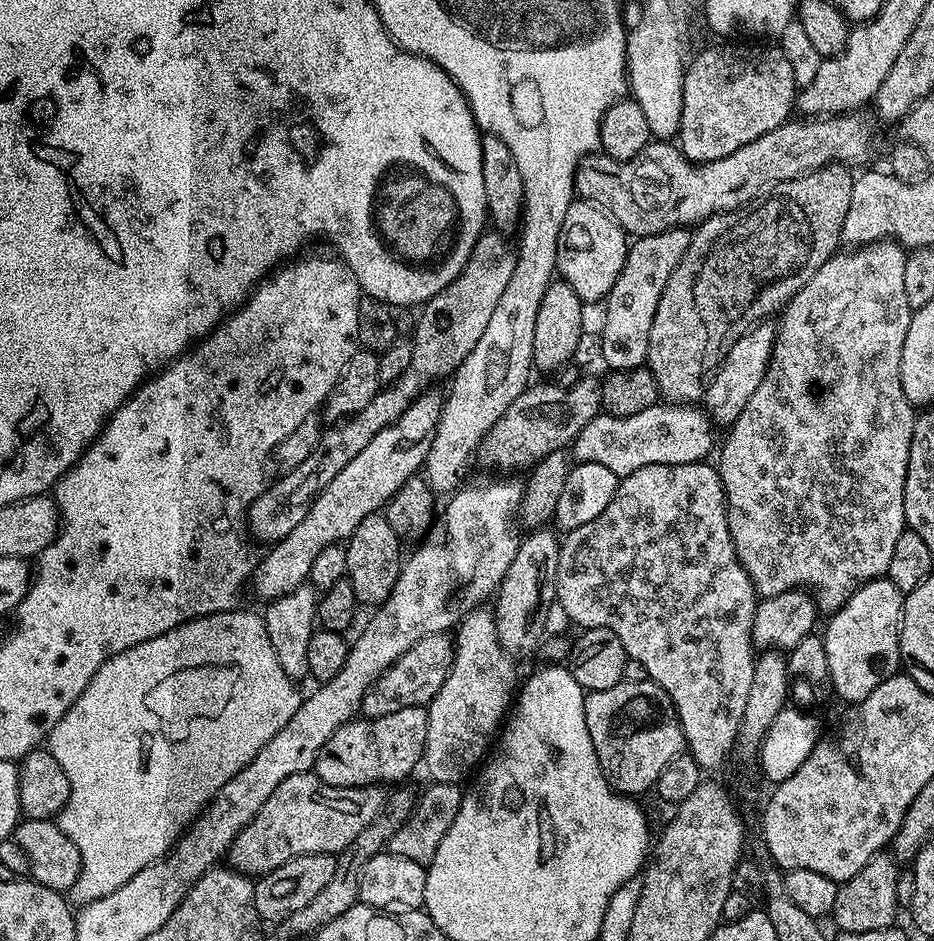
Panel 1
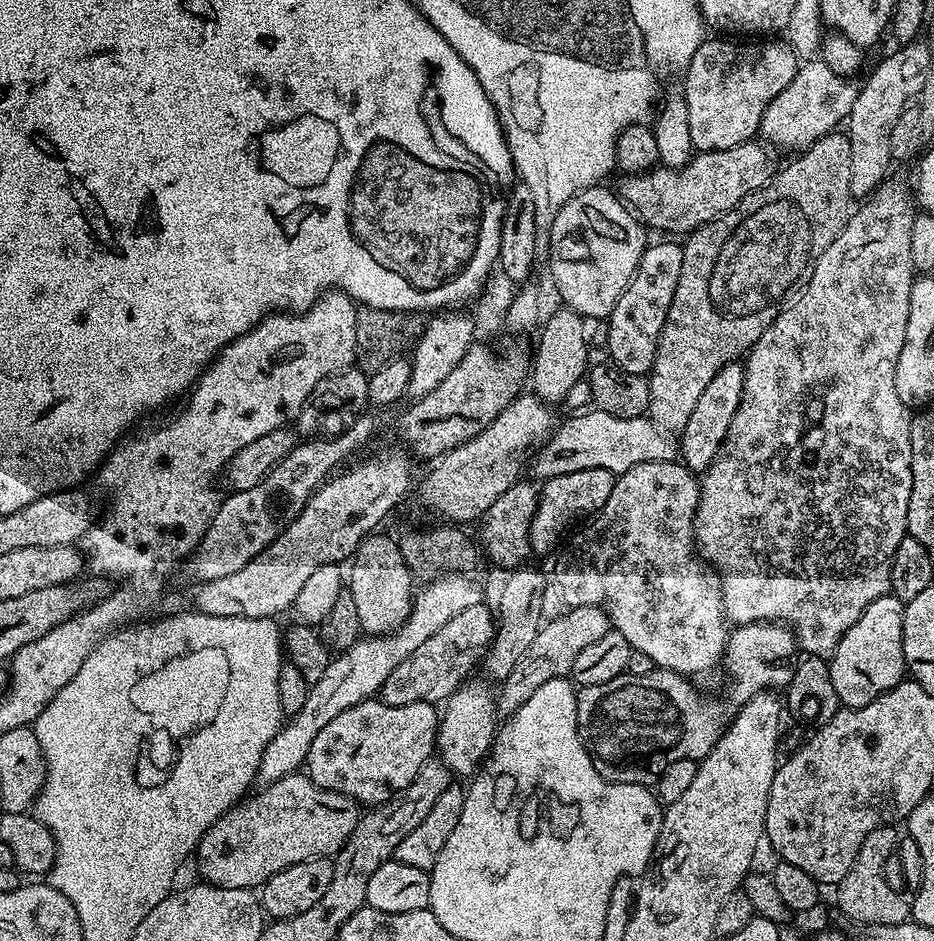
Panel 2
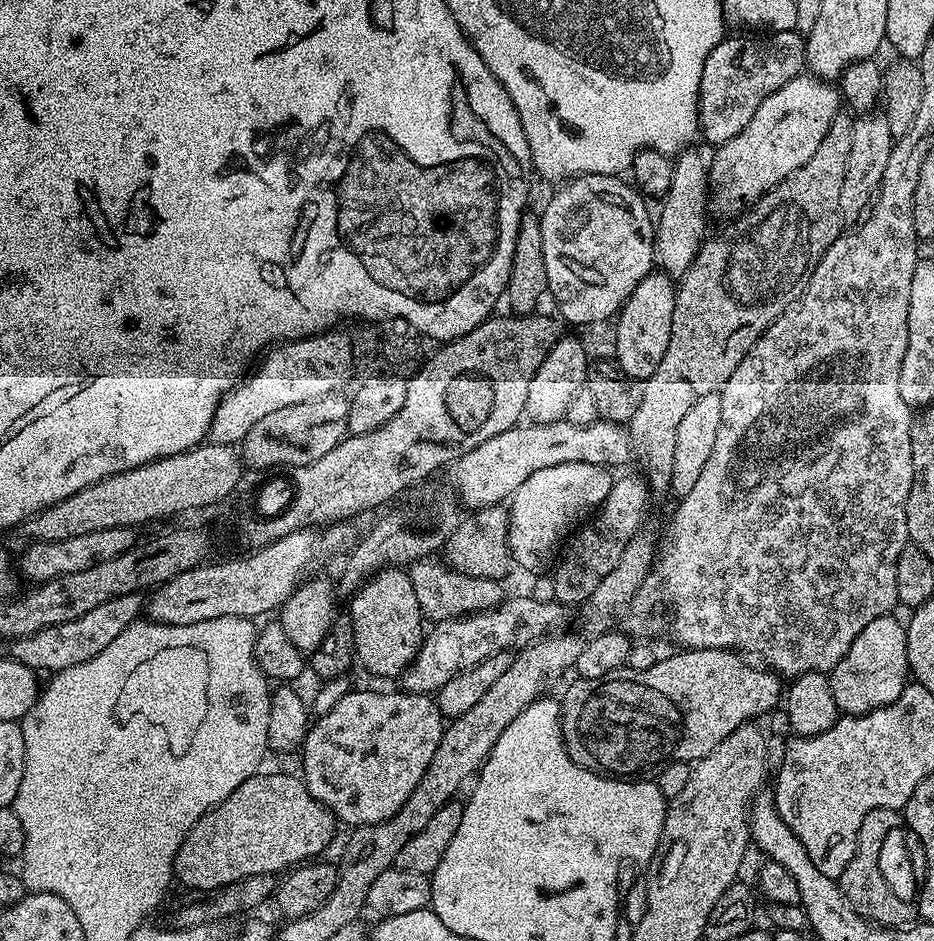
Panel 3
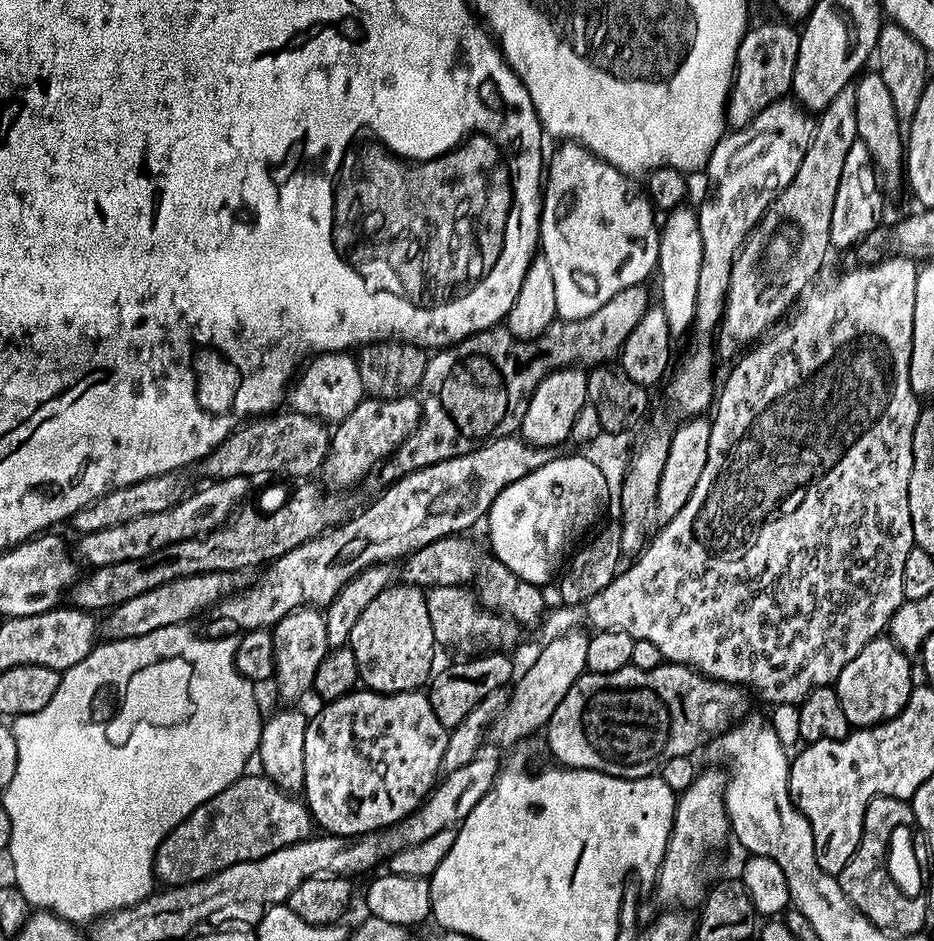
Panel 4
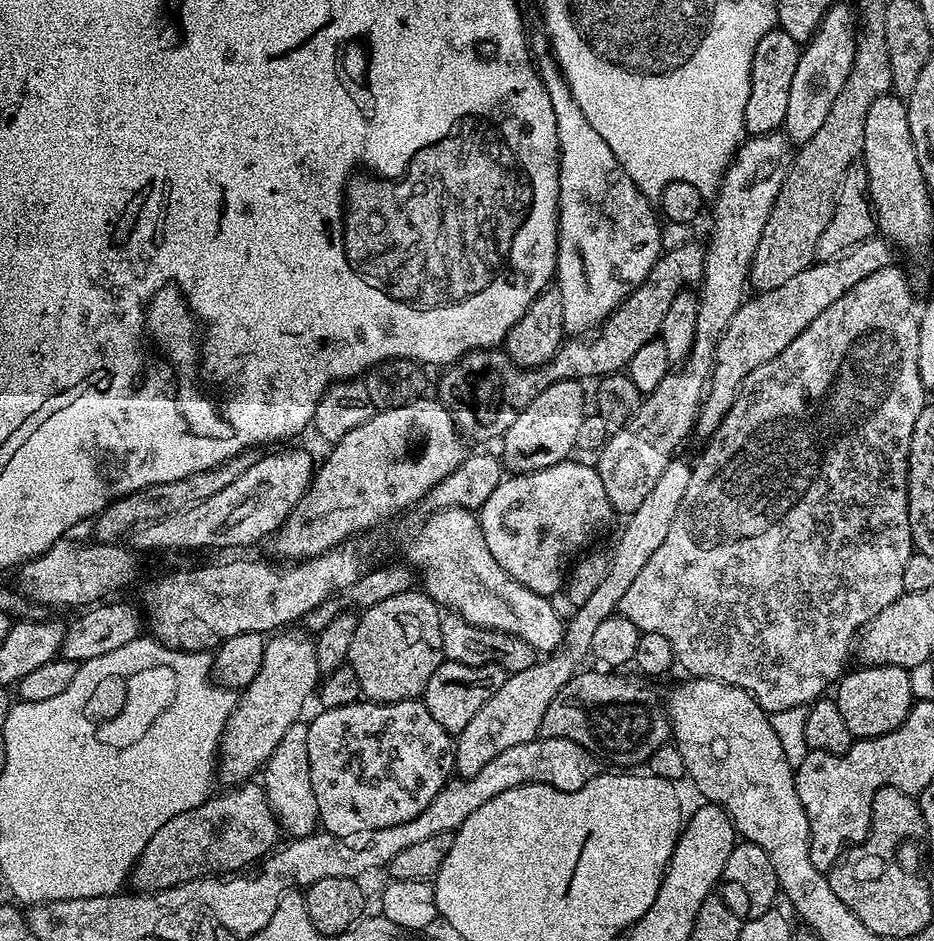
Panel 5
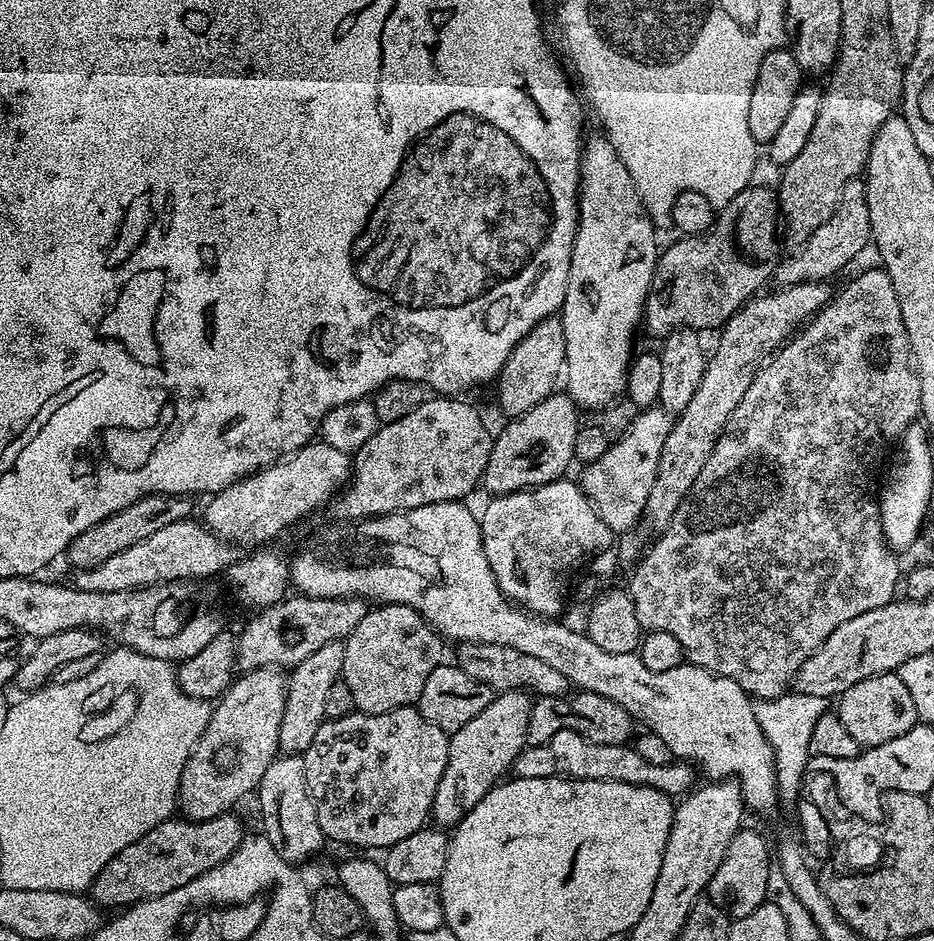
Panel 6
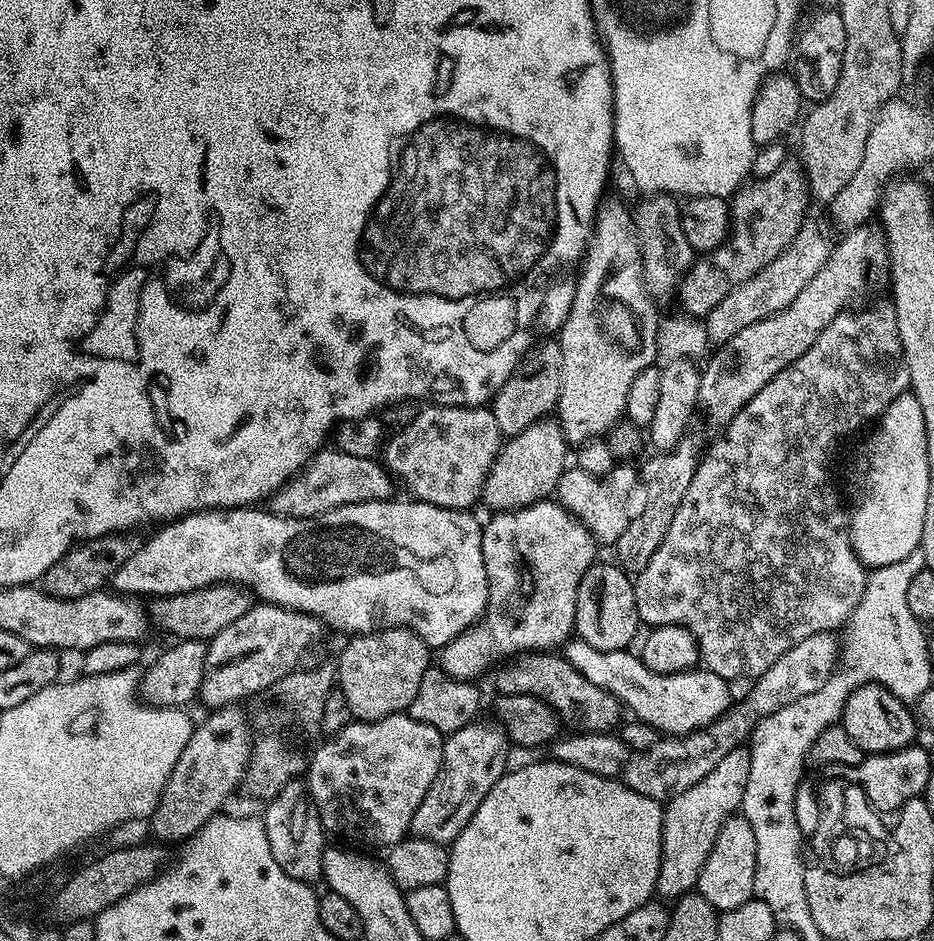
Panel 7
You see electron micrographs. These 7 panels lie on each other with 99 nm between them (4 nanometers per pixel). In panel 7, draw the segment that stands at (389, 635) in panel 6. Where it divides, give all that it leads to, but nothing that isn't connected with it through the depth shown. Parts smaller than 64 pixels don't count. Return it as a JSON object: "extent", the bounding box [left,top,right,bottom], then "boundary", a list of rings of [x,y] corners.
{"extent":[335,628,433,721],"boundary":[[[381,628],[379,632],[353,635],[349,640],[352,641],[341,650],[335,670],[353,721],[381,720],[407,713],[410,702],[418,695],[422,674],[433,663],[433,653],[423,635],[410,628]]]}

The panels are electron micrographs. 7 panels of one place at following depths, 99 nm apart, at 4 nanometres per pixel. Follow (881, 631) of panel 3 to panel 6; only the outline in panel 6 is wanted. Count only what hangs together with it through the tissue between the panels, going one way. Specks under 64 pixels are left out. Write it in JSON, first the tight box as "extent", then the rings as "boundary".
{"extent":[838,672,918,749],"boundary":[[[883,672],[862,682],[854,682],[854,686],[840,693],[838,703],[838,715],[861,749],[882,746],[882,742],[890,742],[890,738],[902,738],[902,734],[918,722],[914,698],[910,698],[906,682],[902,682],[896,672]]]}

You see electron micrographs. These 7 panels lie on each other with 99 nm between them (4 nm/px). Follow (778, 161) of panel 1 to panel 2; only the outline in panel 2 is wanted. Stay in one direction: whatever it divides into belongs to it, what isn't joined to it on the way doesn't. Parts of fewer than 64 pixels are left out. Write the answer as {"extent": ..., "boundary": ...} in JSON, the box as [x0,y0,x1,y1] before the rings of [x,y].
{"extent":[618,143,773,234],"boundary":[[[756,143],[716,148],[713,152],[697,151],[681,168],[657,166],[650,172],[621,175],[618,195],[632,209],[636,219],[649,229],[664,232],[660,234],[690,233],[738,206],[742,198],[772,179],[773,153],[763,143]]]}

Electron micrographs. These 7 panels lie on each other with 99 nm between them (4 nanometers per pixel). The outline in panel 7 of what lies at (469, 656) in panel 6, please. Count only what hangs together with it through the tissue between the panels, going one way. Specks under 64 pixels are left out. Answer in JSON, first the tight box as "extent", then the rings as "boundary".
{"extent":[492,650,621,733],"boundary":[[[548,650],[526,652],[505,659],[500,666],[501,668],[492,676],[492,684],[497,688],[495,691],[499,695],[538,698],[553,708],[561,721],[567,727],[569,724],[572,727],[569,729],[577,733],[611,733],[621,723],[620,700],[614,698],[614,694],[602,690],[602,686],[594,686],[590,678],[584,678],[582,674],[578,674],[578,670],[574,670],[574,666],[570,666],[570,662],[564,659],[563,655],[553,654]]]}

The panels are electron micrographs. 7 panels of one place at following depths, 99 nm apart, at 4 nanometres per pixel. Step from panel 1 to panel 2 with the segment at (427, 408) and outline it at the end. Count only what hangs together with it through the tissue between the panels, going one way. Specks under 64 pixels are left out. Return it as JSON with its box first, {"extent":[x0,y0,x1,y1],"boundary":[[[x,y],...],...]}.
{"extent":[195,451,412,618],"boundary":[[[403,451],[400,452],[384,452],[373,460],[364,460],[361,464],[354,465],[349,472],[344,472],[341,476],[336,474],[324,480],[304,508],[289,519],[288,525],[286,523],[283,525],[276,540],[270,542],[252,561],[234,574],[206,581],[195,589],[197,590],[195,611],[215,616],[242,618],[276,618],[279,612],[284,612],[287,608],[289,611],[296,603],[298,590],[302,590],[303,584],[310,578],[310,574],[314,574],[314,570],[318,570],[318,566],[340,564],[355,556],[356,547],[379,529],[376,527],[399,506],[400,499],[407,492],[409,495],[408,479],[412,476],[412,468],[408,465],[409,457]]]}

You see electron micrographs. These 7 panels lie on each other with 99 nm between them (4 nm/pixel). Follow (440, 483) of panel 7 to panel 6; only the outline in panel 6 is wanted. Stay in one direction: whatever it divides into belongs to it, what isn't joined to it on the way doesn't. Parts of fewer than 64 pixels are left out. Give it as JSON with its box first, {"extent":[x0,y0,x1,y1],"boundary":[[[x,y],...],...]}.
{"extent":[335,398,493,518],"boundary":[[[464,398],[425,399],[404,418],[381,423],[370,442],[356,451],[354,475],[335,501],[337,517],[367,518],[423,504],[463,501],[481,487],[493,439],[479,410]]]}

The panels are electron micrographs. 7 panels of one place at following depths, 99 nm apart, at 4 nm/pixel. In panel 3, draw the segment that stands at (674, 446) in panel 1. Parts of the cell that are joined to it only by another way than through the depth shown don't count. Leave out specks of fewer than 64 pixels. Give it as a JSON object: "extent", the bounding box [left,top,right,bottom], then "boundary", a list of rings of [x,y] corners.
{"extent":[450,418,634,509],"boundary":[[[566,418],[549,424],[521,423],[510,430],[502,430],[502,434],[494,434],[494,438],[486,438],[482,446],[474,446],[466,454],[453,460],[450,465],[452,471],[452,484],[459,503],[465,509],[489,508],[495,504],[504,504],[530,474],[538,474],[538,470],[546,470],[548,466],[562,466],[566,462],[586,462],[587,464],[624,464],[628,459],[633,459],[634,449],[632,437],[628,435],[625,425],[612,424],[609,420],[598,419],[590,425],[574,425]]]}

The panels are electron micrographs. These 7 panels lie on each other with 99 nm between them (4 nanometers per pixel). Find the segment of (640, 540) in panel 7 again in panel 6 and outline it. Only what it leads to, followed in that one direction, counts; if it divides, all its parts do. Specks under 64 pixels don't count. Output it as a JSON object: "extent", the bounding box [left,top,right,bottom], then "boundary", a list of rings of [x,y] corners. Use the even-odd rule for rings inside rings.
{"extent":[642,280,830,538],"boundary":[[[807,280],[805,284],[779,287],[778,292],[769,296],[757,294],[737,312],[737,317],[747,324],[747,330],[724,328],[719,331],[716,349],[711,350],[707,357],[702,380],[686,408],[675,417],[662,448],[654,490],[650,490],[650,498],[646,498],[642,517],[642,528],[649,532],[649,537],[655,538],[666,530],[690,486],[694,486],[698,474],[702,474],[702,466],[710,462],[710,454],[714,454],[714,446],[724,433],[738,402],[742,402],[742,394],[750,390],[750,382],[757,374],[754,364],[764,350],[775,349],[789,335],[788,330],[794,324],[799,325],[827,304],[830,299],[828,287],[827,283]],[[756,340],[760,340],[760,344],[756,344]]]}

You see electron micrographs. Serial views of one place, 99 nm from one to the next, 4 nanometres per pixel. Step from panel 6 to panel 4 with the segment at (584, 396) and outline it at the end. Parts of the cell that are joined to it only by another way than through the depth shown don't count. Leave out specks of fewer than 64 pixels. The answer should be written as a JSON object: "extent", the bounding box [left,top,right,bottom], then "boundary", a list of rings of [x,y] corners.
{"extent":[539,140,661,320],"boundary":[[[565,140],[555,146],[557,148],[553,152],[551,149],[550,155],[547,157],[546,175],[542,185],[539,251],[546,258],[546,262],[550,262],[550,274],[554,278],[554,302],[556,303],[557,317],[562,320],[577,320],[578,318],[586,318],[590,314],[594,314],[594,310],[606,306],[606,302],[610,302],[610,298],[614,298],[614,294],[618,294],[618,290],[626,290],[626,286],[643,284],[649,279],[648,275],[652,276],[657,271],[661,229],[658,227],[658,218],[656,222],[657,213],[652,207],[652,201],[648,199],[647,191],[641,185],[639,188],[636,185],[639,183],[633,177],[628,176],[625,172],[620,172],[614,166],[610,166],[610,162],[598,158],[590,149],[583,148],[575,140]]]}

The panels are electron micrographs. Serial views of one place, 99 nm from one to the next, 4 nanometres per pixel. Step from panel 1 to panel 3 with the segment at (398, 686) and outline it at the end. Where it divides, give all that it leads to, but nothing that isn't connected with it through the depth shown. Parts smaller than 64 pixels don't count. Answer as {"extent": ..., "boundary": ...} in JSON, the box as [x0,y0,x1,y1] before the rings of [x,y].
{"extent":[402,594,569,694],"boundary":[[[531,594],[505,599],[504,603],[485,612],[473,612],[456,620],[442,620],[425,635],[418,654],[408,665],[402,677],[405,692],[435,694],[450,678],[478,666],[486,658],[499,652],[519,650],[536,644],[545,636],[567,629],[569,605],[556,600],[535,600]]]}

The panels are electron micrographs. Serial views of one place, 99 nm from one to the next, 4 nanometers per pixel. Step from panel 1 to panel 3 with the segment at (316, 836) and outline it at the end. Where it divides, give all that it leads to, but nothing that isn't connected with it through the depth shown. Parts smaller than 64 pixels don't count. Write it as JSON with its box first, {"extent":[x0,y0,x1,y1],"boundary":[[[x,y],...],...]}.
{"extent":[172,770,338,894],"boundary":[[[264,770],[257,775],[246,778],[246,782],[242,782],[242,786],[238,786],[238,790],[234,790],[234,794],[230,794],[230,798],[226,798],[217,808],[211,808],[209,812],[202,814],[202,818],[198,818],[198,822],[194,822],[194,826],[186,834],[182,846],[178,846],[178,854],[174,858],[172,870],[175,879],[179,883],[181,880],[188,888],[197,888],[198,891],[204,892],[203,894],[211,894],[251,876],[275,877],[277,875],[276,872],[284,874],[305,862],[312,862],[317,858],[323,857],[320,855],[331,846],[332,839],[336,836],[336,828],[338,829],[338,821],[334,813],[322,802],[318,802],[318,798],[314,798],[310,794],[310,790],[305,786],[303,779],[299,775],[287,776],[284,772],[267,772],[267,770]]]}

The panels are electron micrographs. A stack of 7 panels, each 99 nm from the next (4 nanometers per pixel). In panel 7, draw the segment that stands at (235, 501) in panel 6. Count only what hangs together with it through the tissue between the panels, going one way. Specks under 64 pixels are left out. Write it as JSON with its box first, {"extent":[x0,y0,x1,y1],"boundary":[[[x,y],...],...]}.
{"extent":[270,450,394,518],"boundary":[[[321,450],[277,492],[272,493],[270,508],[278,516],[310,518],[347,504],[387,500],[393,495],[392,484],[394,480],[388,469],[375,459],[354,458],[354,454]]]}

